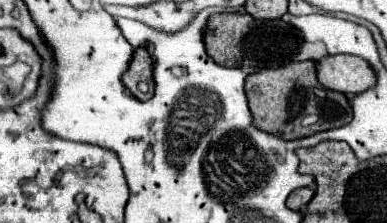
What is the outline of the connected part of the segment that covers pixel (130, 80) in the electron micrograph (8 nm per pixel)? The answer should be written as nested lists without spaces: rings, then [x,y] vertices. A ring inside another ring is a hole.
[[[139,47],[135,49],[135,55],[131,59],[131,65],[129,65],[129,71],[123,75],[123,81],[125,81],[125,87],[133,93],[133,97],[141,99],[141,101],[147,101],[153,97],[153,59],[151,55],[147,53],[147,49]],[[141,83],[147,83],[147,93],[141,93],[139,85]]]

